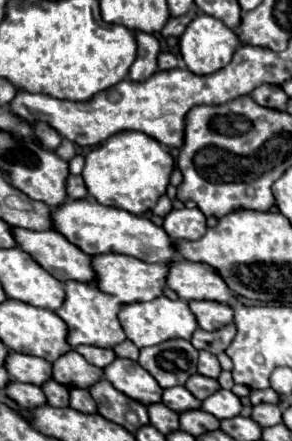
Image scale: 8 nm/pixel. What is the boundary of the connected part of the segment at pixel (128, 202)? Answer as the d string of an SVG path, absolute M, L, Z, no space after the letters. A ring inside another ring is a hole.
M123 131L95 147L85 157L83 179L91 197L101 205L111 205L135 215L151 211L161 195L165 195L175 161L171 153L153 137L137 131Z

